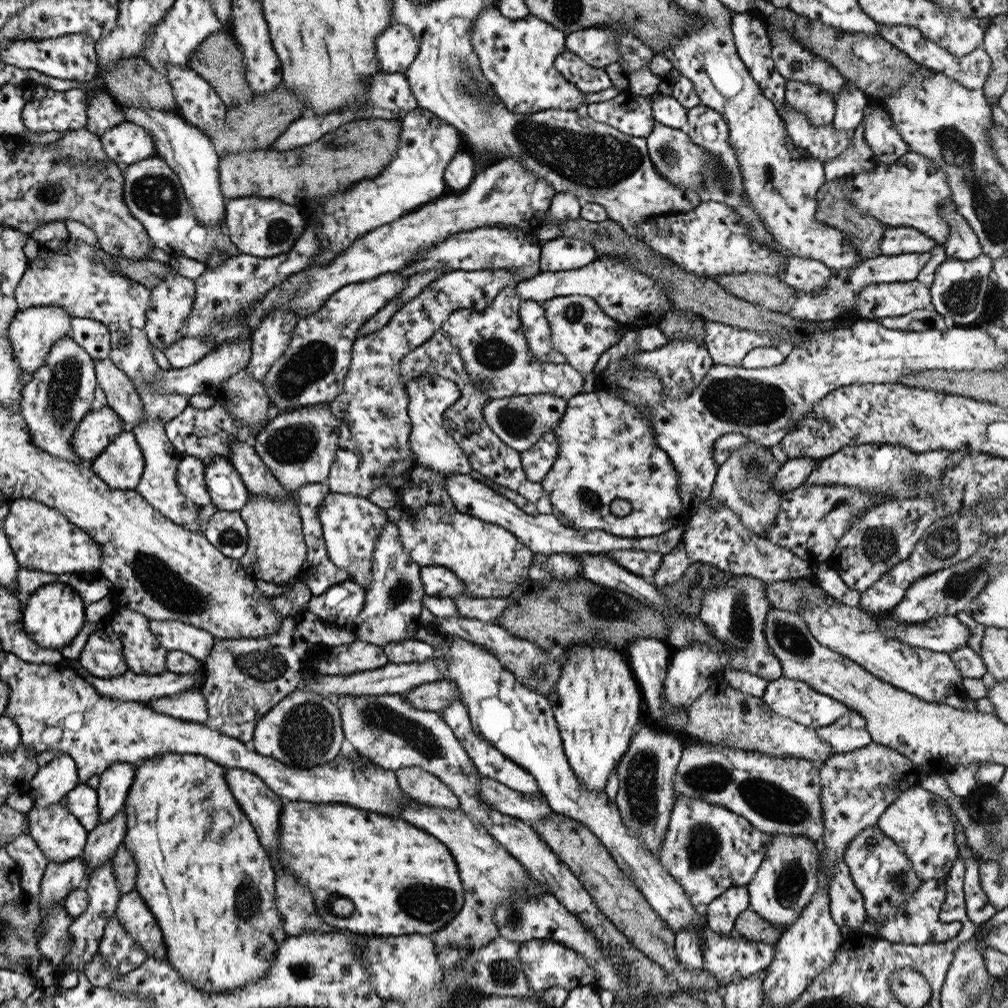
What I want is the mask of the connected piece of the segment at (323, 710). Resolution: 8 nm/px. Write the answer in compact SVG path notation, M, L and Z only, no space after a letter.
M298 686L278 704L275 704L261 719L253 732L254 751L262 756L279 760L288 767L309 769L334 760L346 745L340 711L334 701L320 696L306 687Z

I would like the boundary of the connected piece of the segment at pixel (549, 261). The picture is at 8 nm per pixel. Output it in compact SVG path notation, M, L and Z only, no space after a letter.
M562 236L542 243L539 267L541 272L576 270L594 262L596 257L589 242Z

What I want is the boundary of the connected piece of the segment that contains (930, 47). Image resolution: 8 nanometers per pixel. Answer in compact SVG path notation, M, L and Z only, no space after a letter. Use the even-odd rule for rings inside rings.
M882 25L879 26L879 36L893 44L898 50L904 51L916 64L923 68L930 68L935 72L945 74L948 78L959 82L964 88L974 90L982 89L986 84L986 79L992 70L990 56L984 51L983 45L977 46L971 53L957 57L950 54L938 43L926 38L917 28L906 25Z

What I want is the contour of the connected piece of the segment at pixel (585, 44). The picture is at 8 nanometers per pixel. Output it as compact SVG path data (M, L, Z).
M592 27L570 33L565 38L567 50L583 58L588 64L605 68L620 58L618 45L613 41L610 27Z

